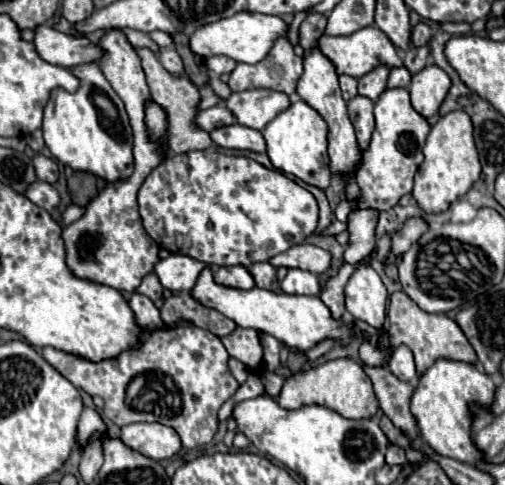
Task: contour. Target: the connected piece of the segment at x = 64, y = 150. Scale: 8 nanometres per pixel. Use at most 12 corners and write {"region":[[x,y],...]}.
{"region":[[98,64],[44,108],[58,162],[108,184],[134,170],[124,102]]}

